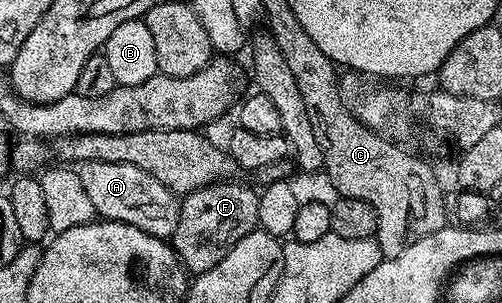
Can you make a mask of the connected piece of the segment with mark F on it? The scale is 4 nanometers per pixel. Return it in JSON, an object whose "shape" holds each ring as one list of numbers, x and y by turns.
{"shape":[[236,182,211,183,180,199,178,227,174,229,170,242,185,271,193,276,206,273,206,269,214,269,214,265,218,265,218,261,222,261,222,257,242,241,242,237,259,228,260,196,257,188]]}

